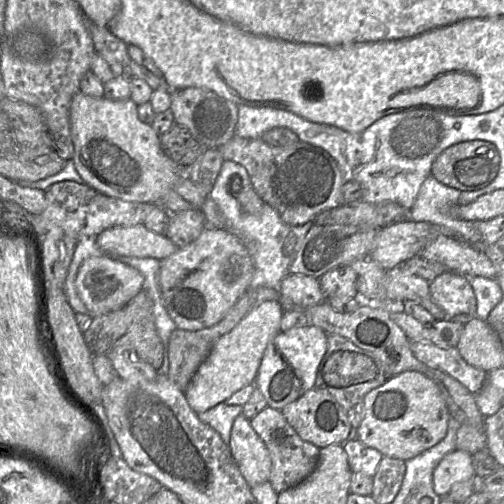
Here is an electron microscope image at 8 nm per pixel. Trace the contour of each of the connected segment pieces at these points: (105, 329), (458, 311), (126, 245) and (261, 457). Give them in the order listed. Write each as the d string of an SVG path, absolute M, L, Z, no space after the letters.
M144 289L122 308L92 316L83 337L93 354L107 354L114 349L130 349L156 370L161 367L164 344L157 333L152 299Z
M446 271L430 281L430 293L449 320L462 324L476 317L477 299L470 278Z
M144 224L108 228L97 235L96 242L109 256L155 258L160 261L178 250L166 235L150 231Z
M243 414L238 415L233 422L228 445L241 474L251 488L269 481L269 450Z

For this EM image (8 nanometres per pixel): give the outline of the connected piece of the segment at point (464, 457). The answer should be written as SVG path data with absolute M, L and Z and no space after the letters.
M455 449L446 454L436 466L433 473L433 489L437 495L444 497L449 494L454 484L474 477L472 455Z

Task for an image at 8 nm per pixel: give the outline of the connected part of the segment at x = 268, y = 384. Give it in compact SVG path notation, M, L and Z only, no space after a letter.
M309 324L304 327L292 328L287 331L279 332L268 344L254 382L254 385L263 394L267 402L267 406L281 410L286 405L300 398L307 391L313 389L315 387L317 370L326 350L327 333L315 325Z

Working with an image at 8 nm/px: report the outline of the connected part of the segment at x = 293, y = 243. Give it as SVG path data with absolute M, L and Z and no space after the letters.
M224 160L208 197L218 206L226 221L227 230L236 234L243 241L252 257L255 271L250 283L250 290L260 287L270 287L280 292L282 280L289 274L289 266L313 222L309 221L298 226L286 224L281 219L277 210L265 202L259 215L244 213L236 198L239 187L235 188L233 186L241 182L240 176L251 181L244 166L231 160Z

